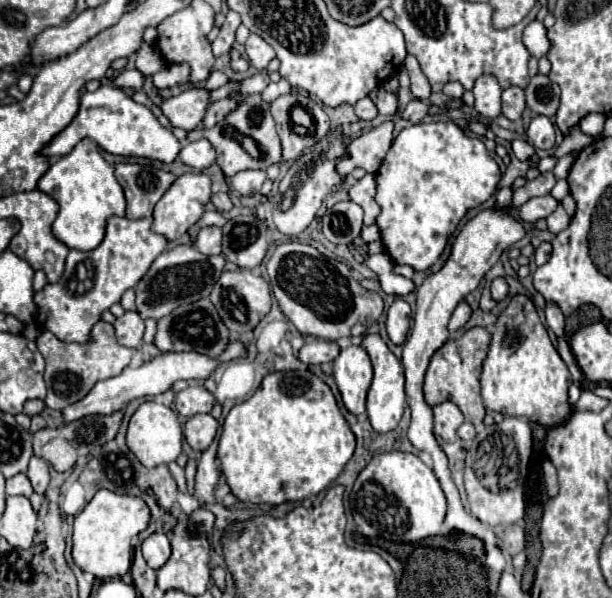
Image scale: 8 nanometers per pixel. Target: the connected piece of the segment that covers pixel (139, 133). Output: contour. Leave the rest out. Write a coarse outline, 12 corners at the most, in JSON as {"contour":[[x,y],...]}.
{"contour":[[112,86],[80,96],[70,126],[40,154],[82,138],[116,156],[174,162],[182,144]]}

